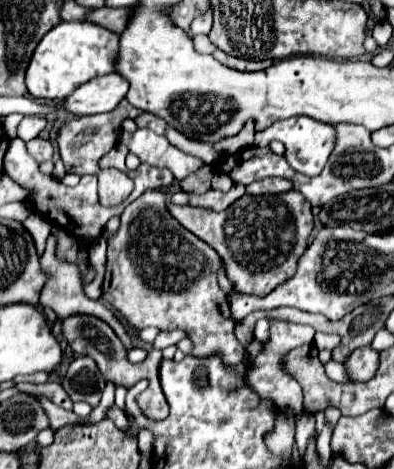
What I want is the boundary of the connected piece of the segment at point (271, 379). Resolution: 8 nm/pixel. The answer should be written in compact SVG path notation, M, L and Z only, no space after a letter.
M268 319L270 321L270 337L268 341L262 345L260 355L254 361L254 367L248 375L248 383L256 389L258 395L276 401L278 409L282 413L292 413L298 415L302 413L302 389L298 385L298 381L286 373L284 369L284 357L298 345L304 345L306 341L314 339L314 329L310 325L300 325L300 323L290 323L290 321L278 321L278 319Z

